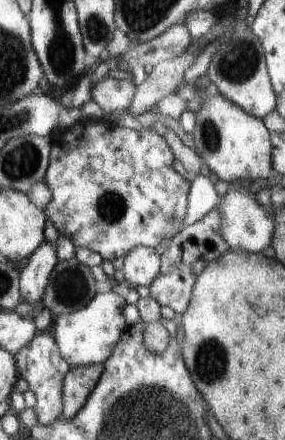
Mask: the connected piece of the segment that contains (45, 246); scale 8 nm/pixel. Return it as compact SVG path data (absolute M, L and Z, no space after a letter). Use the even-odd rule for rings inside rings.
M47 241L42 242L29 259L24 270L19 272L20 298L22 302L36 304L42 301L50 274L61 260L58 259L55 244Z

